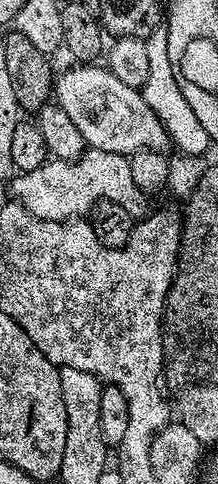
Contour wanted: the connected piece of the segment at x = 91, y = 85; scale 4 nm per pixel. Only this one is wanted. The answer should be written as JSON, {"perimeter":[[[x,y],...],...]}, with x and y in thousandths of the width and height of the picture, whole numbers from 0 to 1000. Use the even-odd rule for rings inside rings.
{"perimeter":[[[486,134],[326,136],[252,161],[239,196],[275,225],[294,225],[312,244],[344,252],[349,267],[367,267],[399,306],[583,324],[674,306],[734,314],[766,310],[766,275],[725,252],[706,227],[670,219],[638,182],[569,176],[569,167],[514,153]],[[670,254],[697,256],[674,287]]]}

